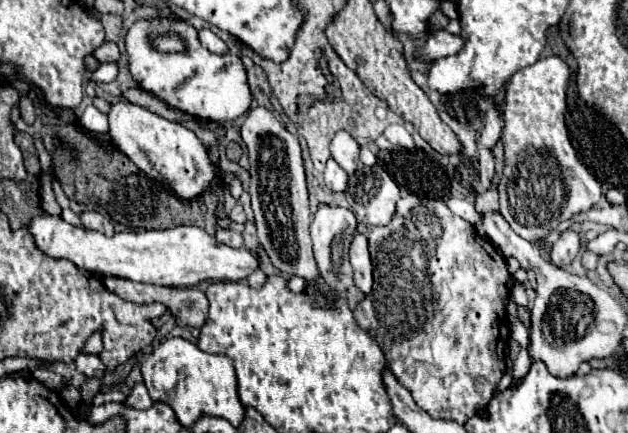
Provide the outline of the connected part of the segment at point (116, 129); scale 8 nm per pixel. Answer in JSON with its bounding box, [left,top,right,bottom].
[108,101,224,199]

